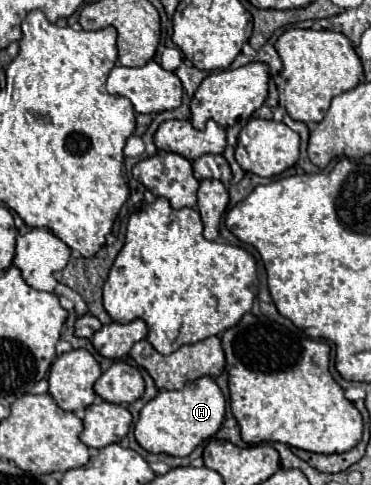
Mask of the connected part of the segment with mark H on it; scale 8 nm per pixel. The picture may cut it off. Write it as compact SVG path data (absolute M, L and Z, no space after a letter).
M200 377L196 383L186 383L180 391L160 391L140 411L134 427L136 441L150 453L168 453L176 457L190 455L202 441L210 439L224 421L226 399L212 377Z

